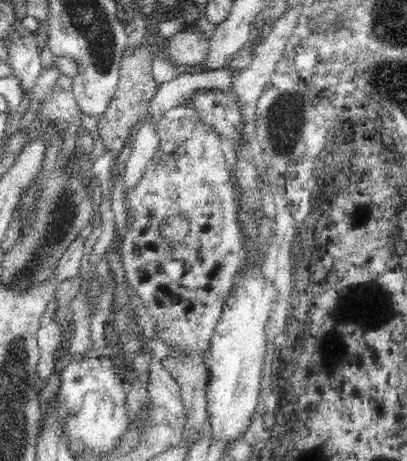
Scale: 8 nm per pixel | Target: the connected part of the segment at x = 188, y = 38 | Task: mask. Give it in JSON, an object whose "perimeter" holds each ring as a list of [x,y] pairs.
{"perimeter":[[[181,30],[169,38],[169,51],[177,65],[196,67],[204,61],[209,49],[209,41],[199,31]]]}

